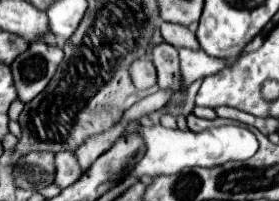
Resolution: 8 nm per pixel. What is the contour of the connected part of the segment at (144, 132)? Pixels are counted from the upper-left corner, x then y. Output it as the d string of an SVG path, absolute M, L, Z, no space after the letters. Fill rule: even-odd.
M157 124L157 126L139 126L135 132L145 142L145 154L141 154L137 164L129 170L129 176L135 176L135 178L141 178L143 174L147 176L175 174L175 172L181 172L183 168L193 168L193 166L211 168L217 164L225 164L227 160L247 160L259 148L255 134L243 126L219 126L219 128L209 128L195 134L191 130L181 132L181 130L163 128L161 124Z

